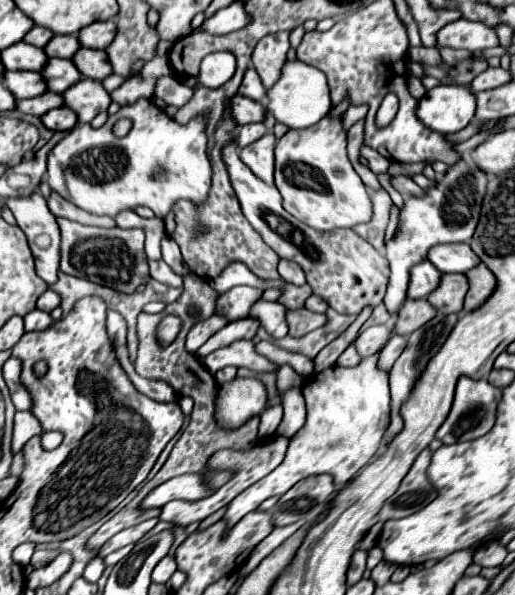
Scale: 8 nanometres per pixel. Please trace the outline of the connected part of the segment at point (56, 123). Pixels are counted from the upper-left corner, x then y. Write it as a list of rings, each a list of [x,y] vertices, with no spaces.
[[[59,107],[55,111],[49,111],[47,115],[41,117],[45,127],[55,131],[55,133],[61,133],[61,131],[71,131],[79,125],[79,119],[75,115],[75,111],[71,111],[69,107]]]

